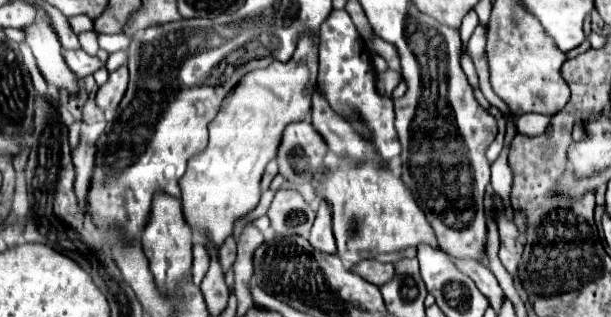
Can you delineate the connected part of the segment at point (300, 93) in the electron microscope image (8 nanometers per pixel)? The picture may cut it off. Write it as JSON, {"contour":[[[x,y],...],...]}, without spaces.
{"contour":[[[308,37],[308,41],[300,41],[294,57],[288,63],[272,63],[266,69],[256,69],[246,73],[240,83],[224,97],[218,115],[208,123],[208,145],[196,153],[188,161],[188,171],[180,181],[182,189],[182,209],[184,217],[192,231],[208,229],[212,233],[212,241],[220,245],[226,237],[232,235],[234,223],[238,217],[252,211],[260,201],[260,179],[268,161],[276,157],[276,149],[282,137],[282,131],[288,123],[306,119],[310,113],[310,95],[312,85],[316,83],[316,49],[318,37]]]}

